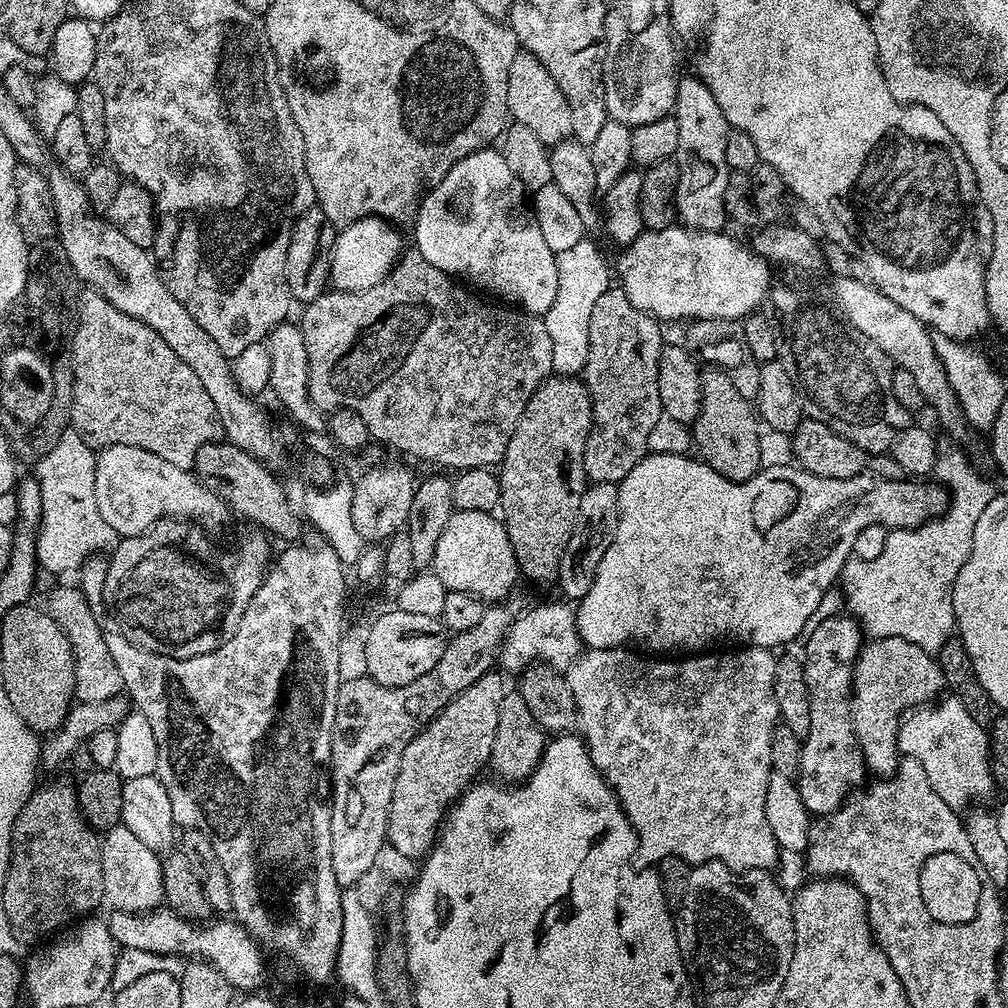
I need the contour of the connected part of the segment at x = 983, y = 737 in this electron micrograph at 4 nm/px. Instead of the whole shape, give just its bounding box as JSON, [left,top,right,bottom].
[898,699,994,810]

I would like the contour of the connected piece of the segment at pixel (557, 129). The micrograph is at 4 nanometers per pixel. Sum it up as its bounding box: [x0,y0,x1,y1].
[506,51,571,146]

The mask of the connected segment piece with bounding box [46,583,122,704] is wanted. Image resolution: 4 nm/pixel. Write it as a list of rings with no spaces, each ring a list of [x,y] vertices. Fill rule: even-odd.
[[[60,584],[48,596],[46,610],[62,626],[66,638],[74,654],[76,667],[76,694],[75,699],[81,704],[86,702],[106,702],[106,698],[121,695],[122,681],[118,666],[114,666],[114,658],[110,656],[110,649],[103,638],[101,621],[90,610],[90,602],[86,602],[83,589],[72,584]]]

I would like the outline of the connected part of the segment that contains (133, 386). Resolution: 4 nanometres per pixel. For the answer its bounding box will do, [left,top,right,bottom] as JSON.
[71,299,218,469]

